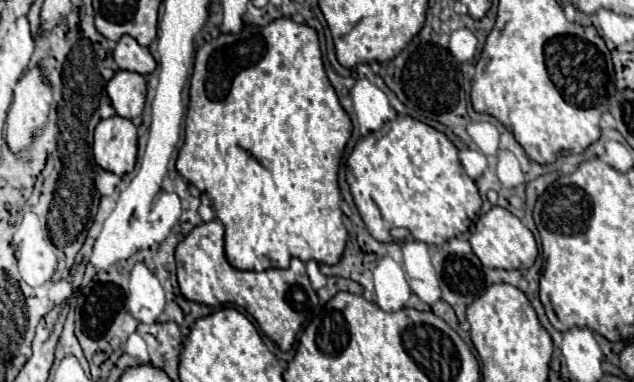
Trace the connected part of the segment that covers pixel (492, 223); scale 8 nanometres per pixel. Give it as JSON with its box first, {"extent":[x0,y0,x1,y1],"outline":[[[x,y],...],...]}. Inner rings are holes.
{"extent":[469,207,539,269],"outline":[[[493,207],[477,221],[469,243],[481,263],[493,269],[529,269],[539,255],[533,233],[511,211],[503,207]]]}

